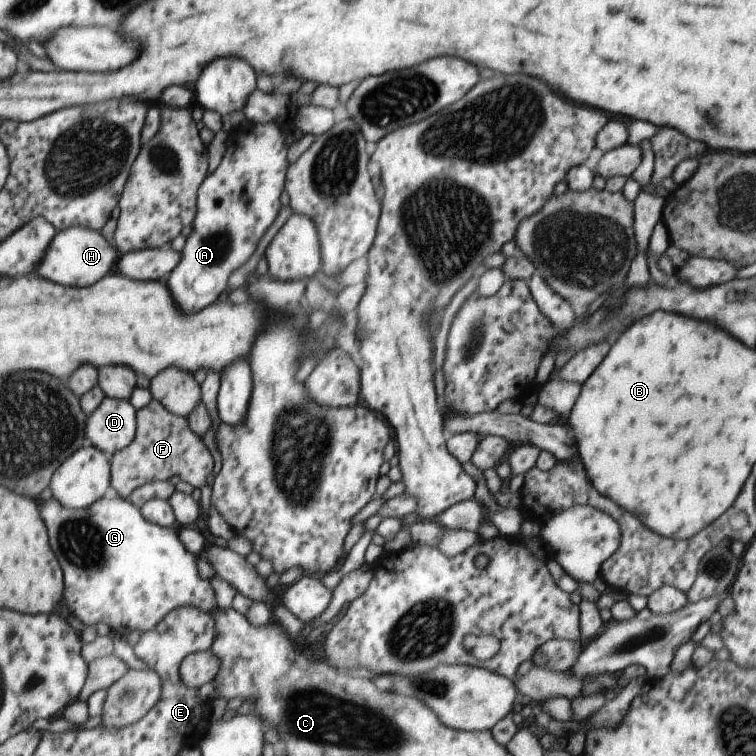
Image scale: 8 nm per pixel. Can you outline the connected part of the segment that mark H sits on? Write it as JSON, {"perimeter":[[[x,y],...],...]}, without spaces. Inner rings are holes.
{"perimeter":[[[80,226],[58,232],[48,252],[49,254],[45,254],[45,262],[41,262],[41,268],[36,274],[65,286],[81,288],[99,282],[113,266],[117,266],[121,257],[118,248],[104,238],[100,231]]]}

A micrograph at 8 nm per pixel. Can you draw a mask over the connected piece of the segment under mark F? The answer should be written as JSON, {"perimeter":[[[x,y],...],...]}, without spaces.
{"perimeter":[[[155,398],[137,412],[137,434],[133,444],[111,458],[112,461],[112,487],[121,498],[132,500],[132,494],[141,486],[150,482],[171,480],[171,476],[179,476],[178,480],[187,482],[194,488],[203,489],[203,484],[213,468],[213,458],[209,450],[203,446],[199,436],[188,426],[188,419],[170,412],[162,403]]]}

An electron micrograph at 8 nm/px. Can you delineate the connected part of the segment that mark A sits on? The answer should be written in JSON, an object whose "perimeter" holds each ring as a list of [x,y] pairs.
{"perimeter":[[[275,122],[253,123],[251,130],[235,134],[233,142],[229,142],[227,148],[225,147],[217,168],[209,174],[209,178],[205,178],[205,182],[201,182],[201,194],[197,194],[197,222],[193,222],[186,234],[181,251],[182,260],[173,269],[173,278],[167,278],[169,286],[173,286],[173,298],[177,298],[177,304],[185,312],[201,310],[227,288],[229,274],[237,270],[253,254],[257,240],[277,218],[281,208],[279,196],[283,192],[283,178],[287,178],[287,148],[285,138],[281,135],[282,129],[283,125],[277,126]]]}

